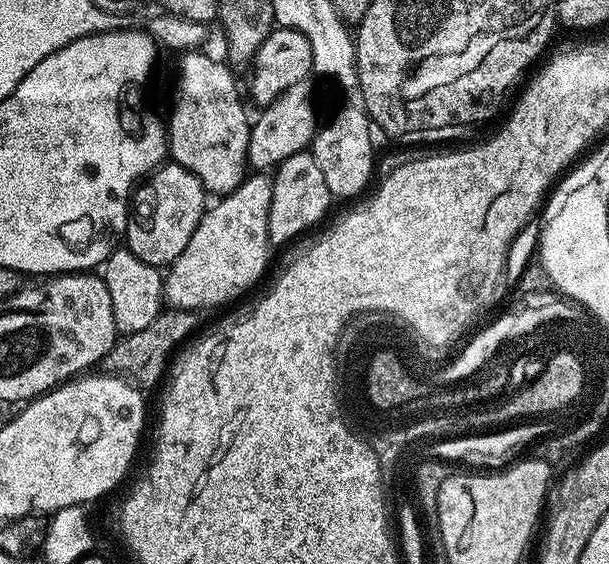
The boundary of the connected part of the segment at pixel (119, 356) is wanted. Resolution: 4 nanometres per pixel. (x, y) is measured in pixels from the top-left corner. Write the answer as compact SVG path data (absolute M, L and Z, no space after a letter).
M175 306L166 307L157 315L155 322L151 322L151 326L139 330L138 333L122 335L118 339L104 358L104 371L119 376L122 380L128 380L130 384L142 390L153 388L157 383L160 385L166 375L165 367L169 364L169 355L190 339L188 336L197 328L197 319L199 319L198 313L179 310Z

